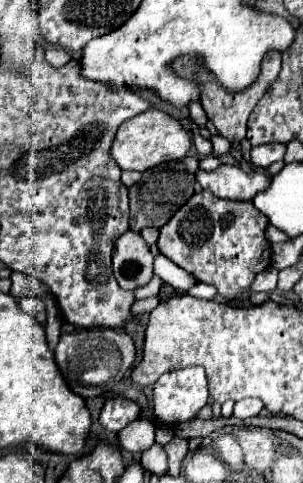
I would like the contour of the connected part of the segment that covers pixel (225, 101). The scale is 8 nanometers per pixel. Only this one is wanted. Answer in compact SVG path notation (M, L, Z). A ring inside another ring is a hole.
M269 54L269 56L265 58L265 64L263 64L263 70L261 70L261 76L259 76L257 84L251 86L251 88L245 90L245 92L239 92L239 94L229 94L229 92L223 90L221 86L213 84L213 80L209 78L209 74L203 72L203 76L201 76L201 84L203 84L203 86L201 86L201 92L203 92L201 104L203 104L203 108L207 110L207 118L215 124L215 128L219 130L219 134L221 134L223 138L227 138L227 140L231 140L231 142L241 142L241 140L245 138L247 118L249 118L249 114L253 112L255 104L261 100L261 96L263 96L263 94L267 92L267 88L271 86L271 82L277 80L279 70L281 70L281 56Z

